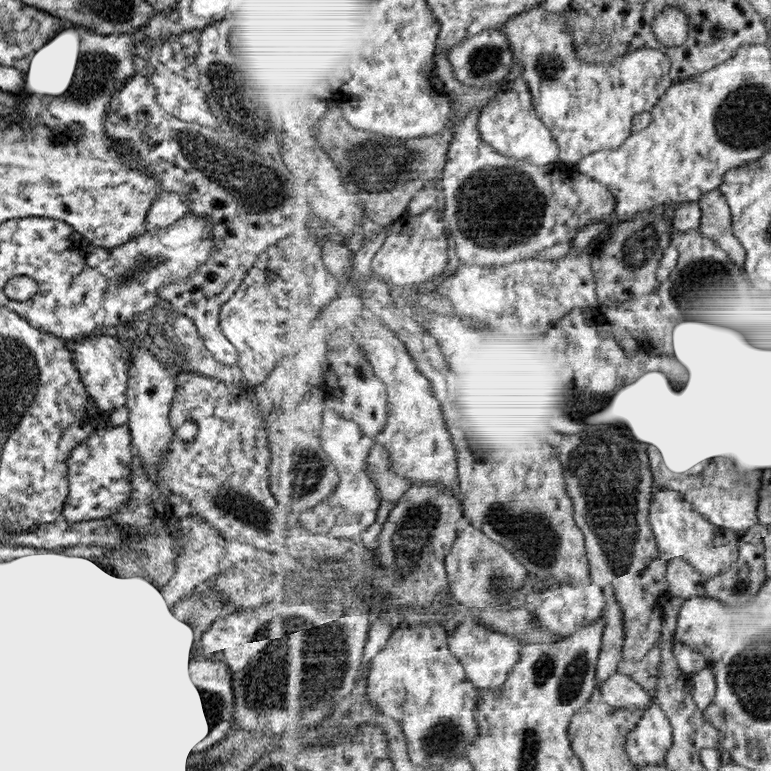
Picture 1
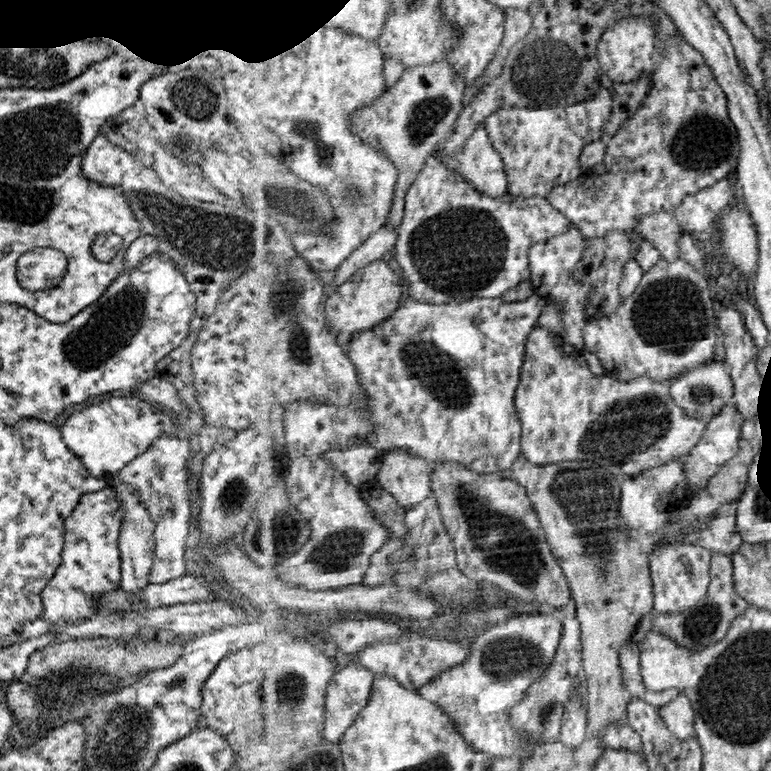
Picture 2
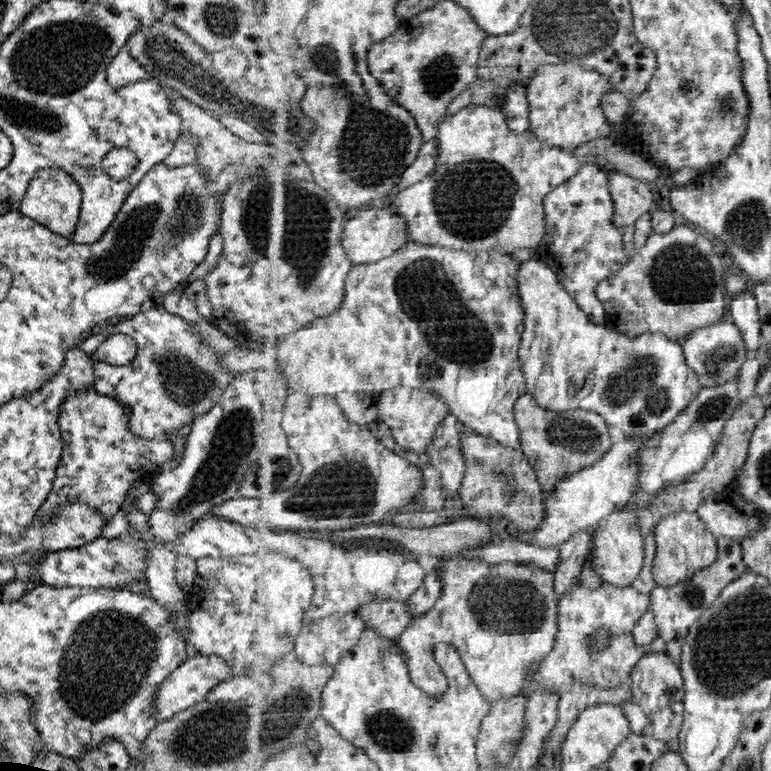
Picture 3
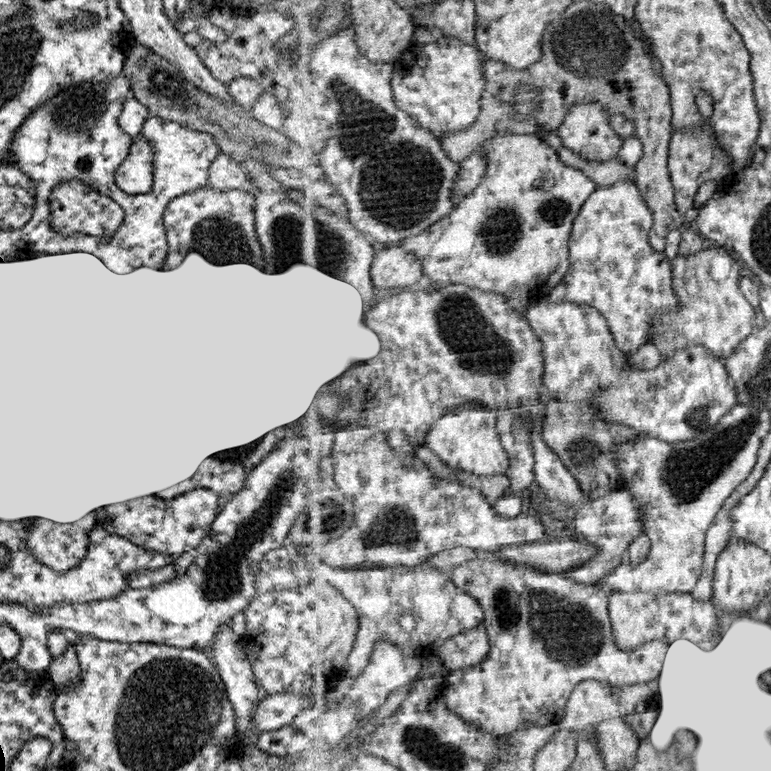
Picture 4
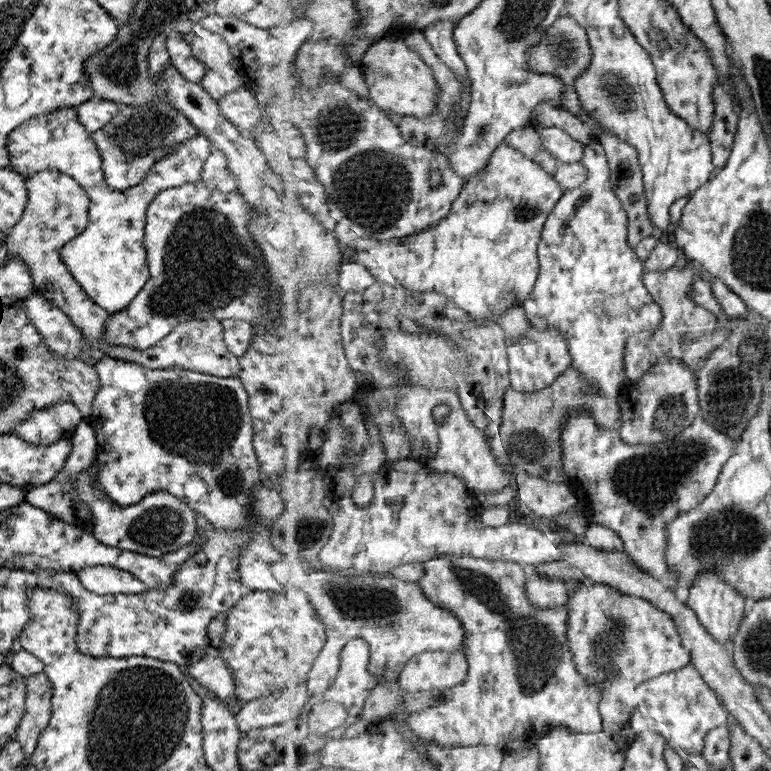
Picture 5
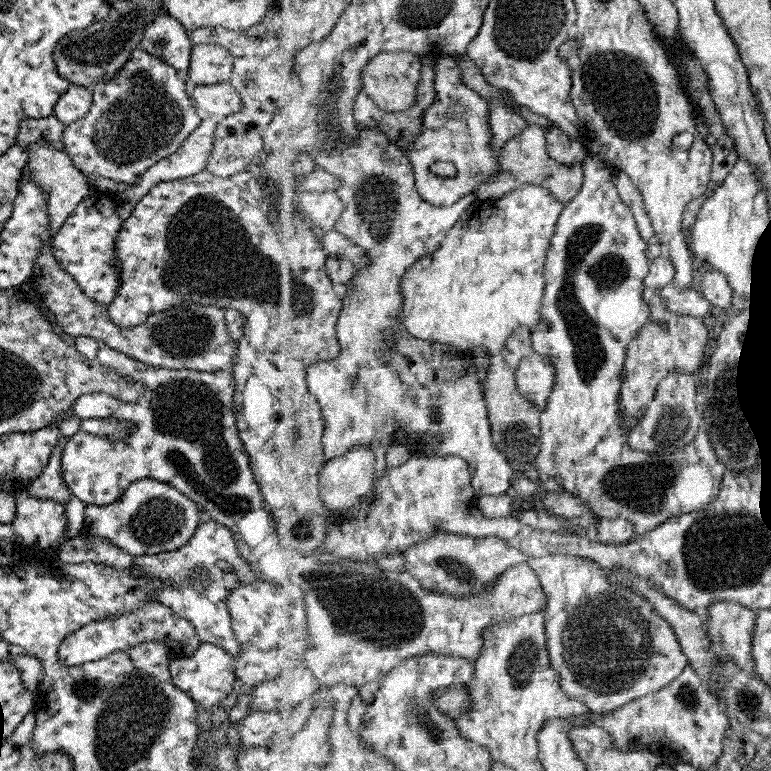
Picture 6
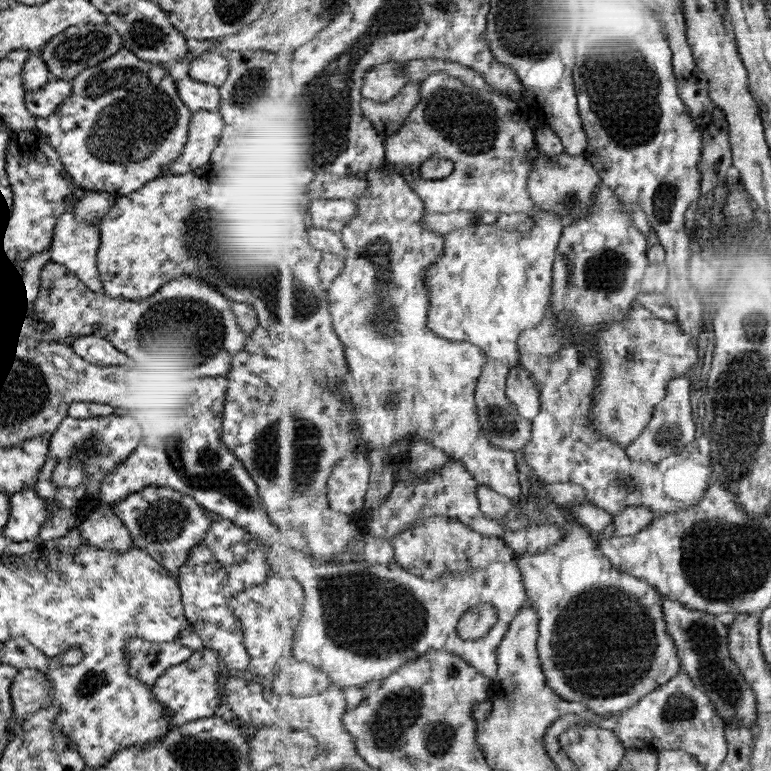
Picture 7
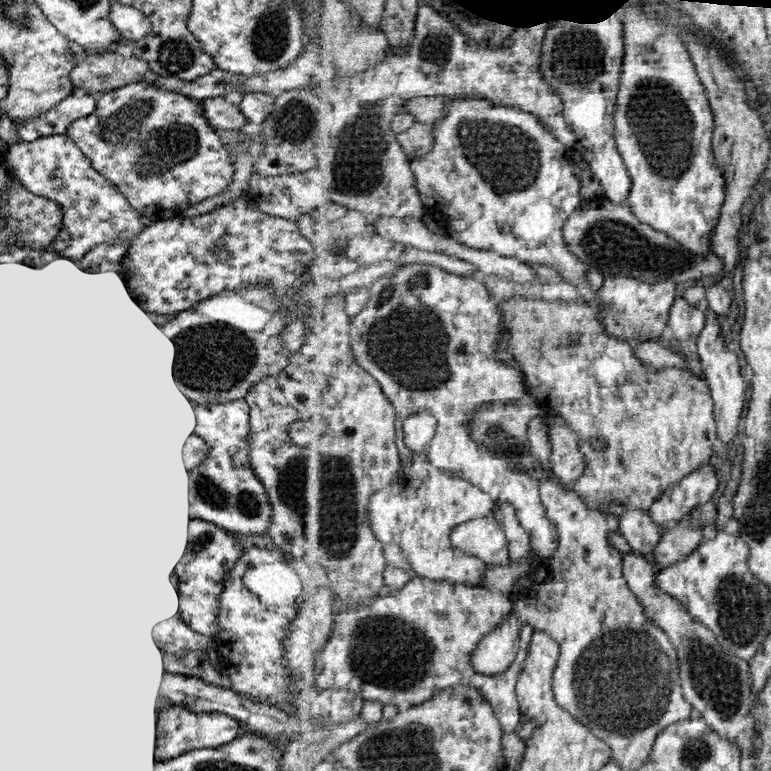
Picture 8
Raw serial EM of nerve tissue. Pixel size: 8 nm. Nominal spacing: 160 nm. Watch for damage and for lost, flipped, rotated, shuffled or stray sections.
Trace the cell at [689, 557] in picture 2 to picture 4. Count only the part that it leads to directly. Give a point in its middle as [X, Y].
[746, 573]

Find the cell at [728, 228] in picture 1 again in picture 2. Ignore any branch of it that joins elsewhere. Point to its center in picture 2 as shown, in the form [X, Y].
[665, 230]

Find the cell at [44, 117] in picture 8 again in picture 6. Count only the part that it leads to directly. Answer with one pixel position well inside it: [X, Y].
[74, 104]

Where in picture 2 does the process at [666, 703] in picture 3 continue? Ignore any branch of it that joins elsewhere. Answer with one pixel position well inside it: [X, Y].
[679, 717]

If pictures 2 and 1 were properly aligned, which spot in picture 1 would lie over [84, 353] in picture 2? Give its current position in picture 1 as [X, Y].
[115, 285]

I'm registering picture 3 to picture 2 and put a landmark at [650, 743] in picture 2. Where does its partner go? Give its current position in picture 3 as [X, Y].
[634, 700]

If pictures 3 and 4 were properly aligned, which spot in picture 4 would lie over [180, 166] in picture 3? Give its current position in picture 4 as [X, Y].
[209, 213]

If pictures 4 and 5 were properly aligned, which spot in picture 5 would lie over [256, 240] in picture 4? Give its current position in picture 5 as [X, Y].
[237, 249]

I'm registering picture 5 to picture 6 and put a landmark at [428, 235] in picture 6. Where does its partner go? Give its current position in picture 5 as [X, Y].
[424, 229]

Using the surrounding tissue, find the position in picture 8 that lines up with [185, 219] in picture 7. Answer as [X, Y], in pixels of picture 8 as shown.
[220, 247]

